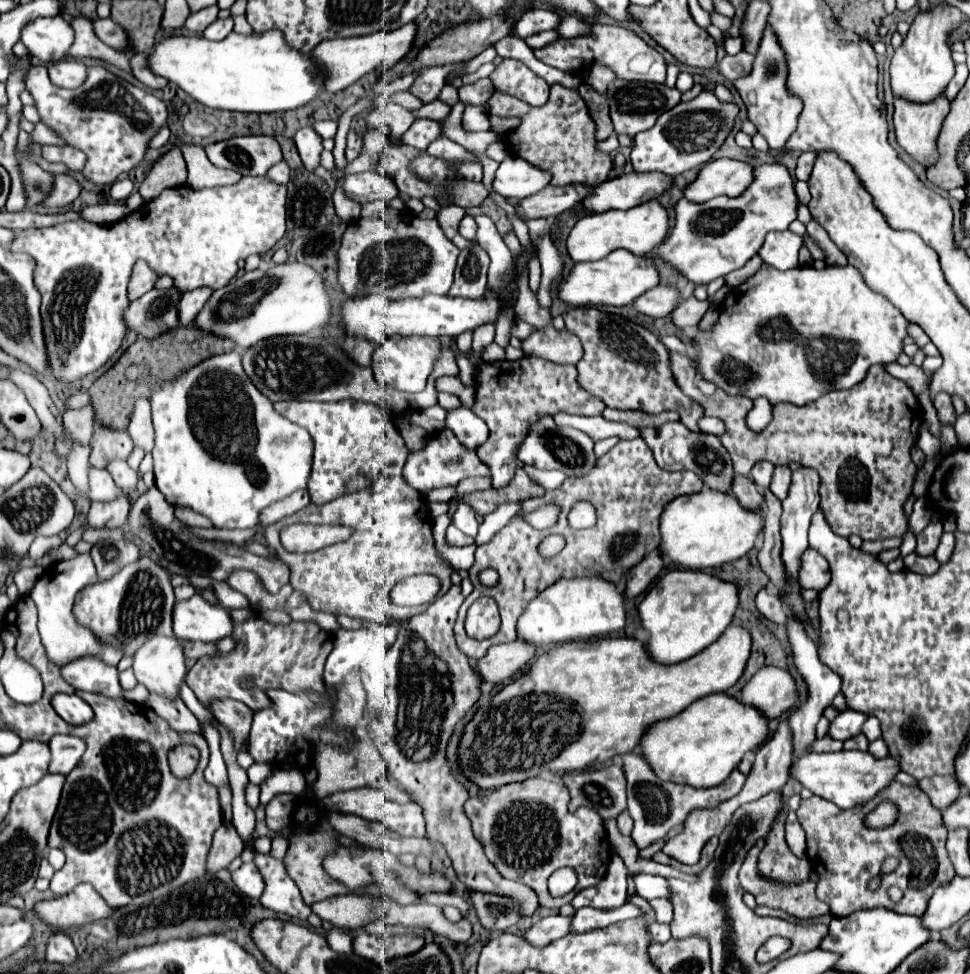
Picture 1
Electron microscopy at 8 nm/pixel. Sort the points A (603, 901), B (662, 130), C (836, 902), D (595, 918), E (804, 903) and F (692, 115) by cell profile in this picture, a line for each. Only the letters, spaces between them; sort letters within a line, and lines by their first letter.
A
B F
C
D
E

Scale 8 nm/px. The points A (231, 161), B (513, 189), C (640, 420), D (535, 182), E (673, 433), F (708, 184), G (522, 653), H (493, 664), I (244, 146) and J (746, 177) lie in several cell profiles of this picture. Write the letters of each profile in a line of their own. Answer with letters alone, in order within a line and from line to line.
A I
B D
C
E
F J
G H

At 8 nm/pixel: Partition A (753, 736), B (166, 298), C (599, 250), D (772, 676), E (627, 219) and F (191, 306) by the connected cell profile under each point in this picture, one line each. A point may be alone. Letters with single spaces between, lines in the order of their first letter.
A
B
C E
D
F

